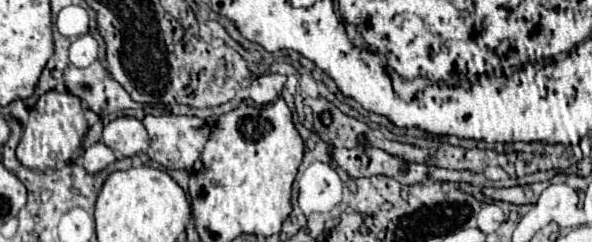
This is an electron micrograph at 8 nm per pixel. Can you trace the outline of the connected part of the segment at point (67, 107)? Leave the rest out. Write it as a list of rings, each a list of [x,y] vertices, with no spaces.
[[[48,91],[30,109],[30,117],[24,125],[24,135],[16,147],[16,157],[24,167],[44,171],[46,167],[54,167],[58,161],[68,161],[74,149],[80,147],[86,129],[88,123],[84,117],[82,101],[72,93]]]

